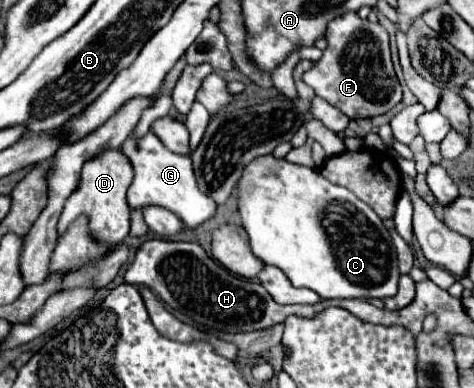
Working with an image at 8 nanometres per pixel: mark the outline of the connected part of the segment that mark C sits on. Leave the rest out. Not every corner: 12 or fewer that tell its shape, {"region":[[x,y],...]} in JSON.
{"region":[[271,154],[237,208],[253,254],[321,298],[397,294],[353,192]]}

